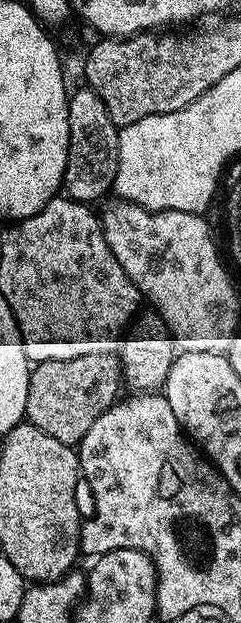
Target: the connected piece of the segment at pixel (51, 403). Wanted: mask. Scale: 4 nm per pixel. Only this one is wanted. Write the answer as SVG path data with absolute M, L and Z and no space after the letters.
M86 355L69 361L45 361L31 369L29 393L27 394L26 422L37 429L57 437L57 441L77 445L93 426L93 421L108 411L120 396L121 363L111 355Z

